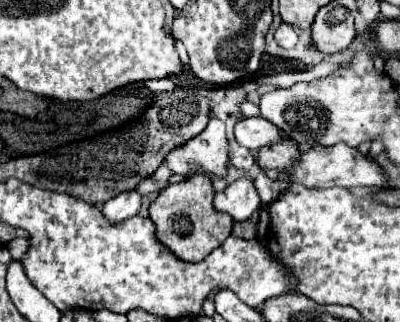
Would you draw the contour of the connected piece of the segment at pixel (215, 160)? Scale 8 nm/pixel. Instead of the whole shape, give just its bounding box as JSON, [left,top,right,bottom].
[165,118,229,176]

